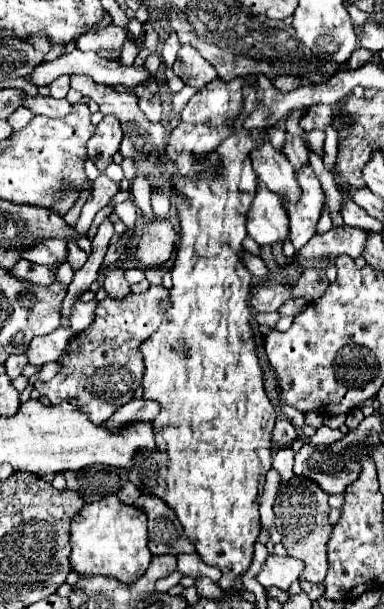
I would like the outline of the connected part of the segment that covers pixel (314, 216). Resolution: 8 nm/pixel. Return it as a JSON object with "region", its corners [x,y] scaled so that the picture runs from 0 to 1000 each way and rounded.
{"region":[[[797,268],[771,284],[781,304],[781,330],[755,333],[740,330],[750,356],[755,356],[755,396],[768,412],[779,412],[823,386],[823,369],[844,343],[844,317],[833,307],[828,291],[813,281],[813,271]]]}

